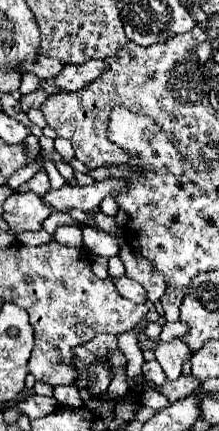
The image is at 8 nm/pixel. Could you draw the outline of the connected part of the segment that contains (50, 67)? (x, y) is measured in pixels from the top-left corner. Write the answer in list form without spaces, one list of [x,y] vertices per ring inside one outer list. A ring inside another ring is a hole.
[[[38,55],[36,63],[20,63],[20,69],[24,73],[34,73],[40,79],[52,79],[62,71],[62,63],[58,59]]]

